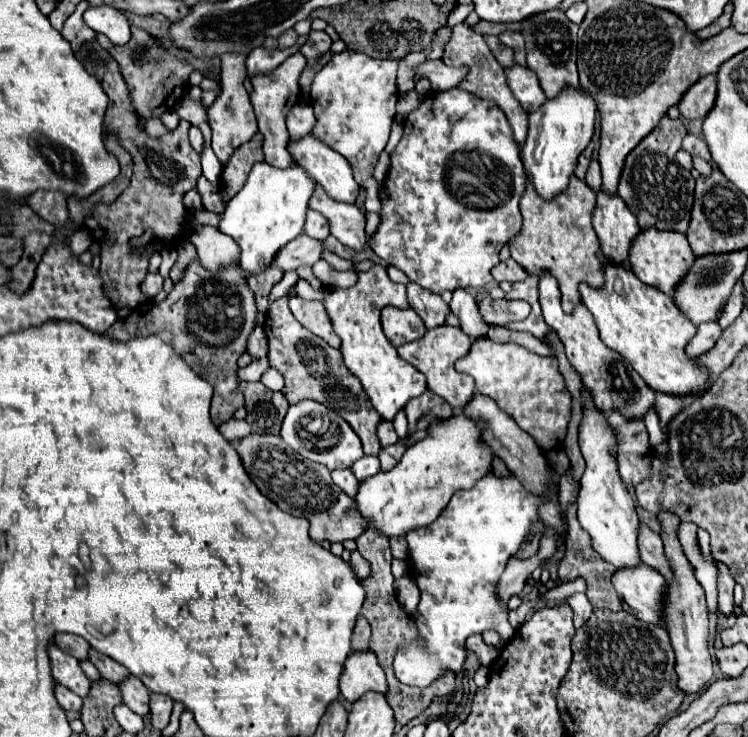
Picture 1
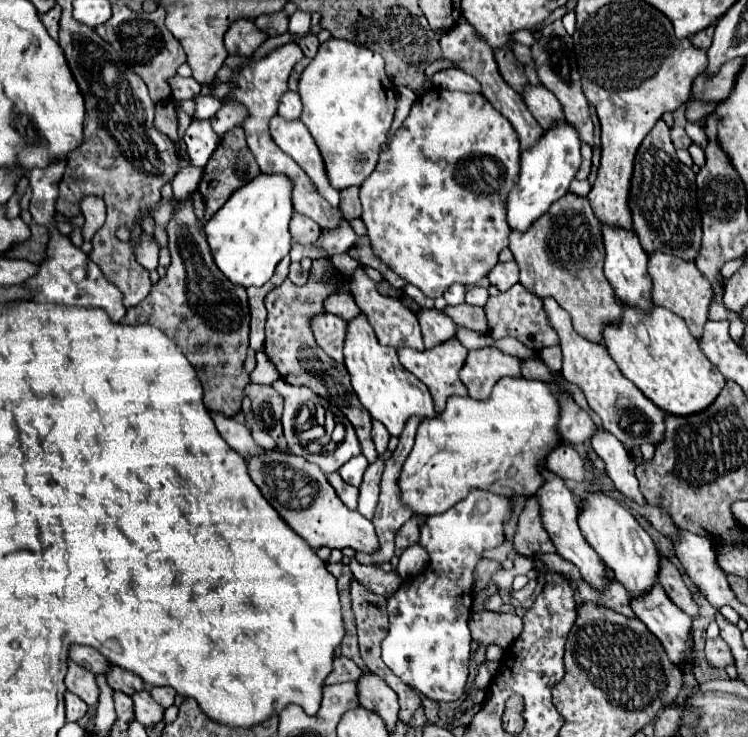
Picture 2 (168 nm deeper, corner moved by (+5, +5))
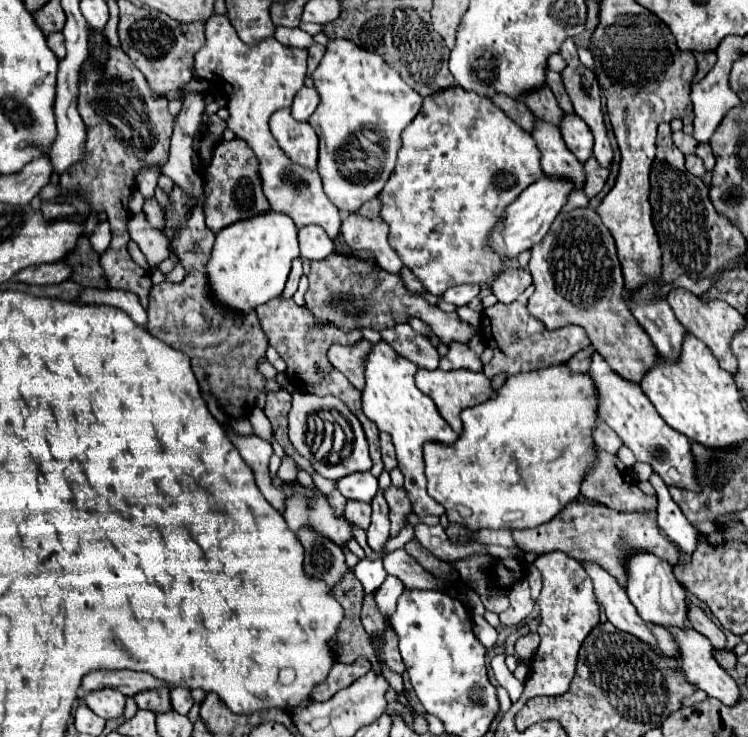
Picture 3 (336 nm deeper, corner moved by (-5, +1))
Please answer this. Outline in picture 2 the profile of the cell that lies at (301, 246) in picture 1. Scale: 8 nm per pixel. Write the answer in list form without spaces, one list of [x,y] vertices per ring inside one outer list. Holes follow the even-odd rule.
[[[340,221],[340,225],[336,229],[324,231],[320,235],[320,239],[316,241],[316,245],[322,245],[330,255],[344,253],[350,247],[354,247],[356,243],[358,243],[358,235],[354,233],[354,229],[350,227],[348,221]]]

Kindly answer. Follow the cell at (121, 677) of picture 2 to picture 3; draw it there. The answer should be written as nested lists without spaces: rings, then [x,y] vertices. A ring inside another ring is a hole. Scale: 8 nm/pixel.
[[[158,687],[158,689],[148,689],[140,691],[134,695],[134,701],[140,709],[150,709],[150,711],[170,711],[170,689],[168,687]]]

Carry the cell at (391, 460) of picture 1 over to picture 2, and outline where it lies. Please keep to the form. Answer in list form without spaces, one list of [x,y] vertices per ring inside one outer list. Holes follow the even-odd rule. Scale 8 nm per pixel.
[[[378,459],[376,463],[372,463],[372,465],[366,469],[364,481],[362,481],[362,485],[360,485],[358,513],[364,515],[366,519],[372,519],[372,515],[376,513],[376,503],[378,503],[378,495],[380,495],[382,469],[384,469],[384,461]]]

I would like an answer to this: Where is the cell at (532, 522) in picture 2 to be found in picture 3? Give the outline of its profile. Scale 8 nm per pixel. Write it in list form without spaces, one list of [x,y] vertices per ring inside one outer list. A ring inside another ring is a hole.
[[[572,501],[568,503],[556,517],[552,517],[548,523],[542,523],[534,529],[510,529],[512,539],[516,547],[528,555],[544,555],[550,551],[562,551],[578,561],[596,561],[610,571],[618,583],[626,585],[622,557],[618,553],[618,545],[622,543],[626,551],[634,549],[646,549],[668,563],[676,565],[678,561],[678,547],[672,545],[668,537],[664,537],[656,525],[656,511],[632,511],[632,513],[620,513],[614,509],[608,509],[600,503],[588,503],[588,501]]]

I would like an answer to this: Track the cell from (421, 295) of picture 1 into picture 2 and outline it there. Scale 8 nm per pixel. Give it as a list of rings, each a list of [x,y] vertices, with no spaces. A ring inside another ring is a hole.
[[[420,309],[418,321],[422,327],[426,349],[432,349],[432,347],[456,337],[456,325],[452,323],[452,319],[446,313],[442,313],[438,309]]]

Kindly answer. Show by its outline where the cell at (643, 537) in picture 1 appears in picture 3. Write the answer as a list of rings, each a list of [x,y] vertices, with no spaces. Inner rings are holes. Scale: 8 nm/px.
[[[688,603],[688,621],[690,621],[690,625],[692,625],[698,633],[702,633],[702,635],[706,635],[706,637],[710,639],[710,643],[714,645],[714,649],[724,649],[726,637],[724,637],[724,633],[714,625],[714,621],[706,615],[704,609],[700,609],[698,605]]]

